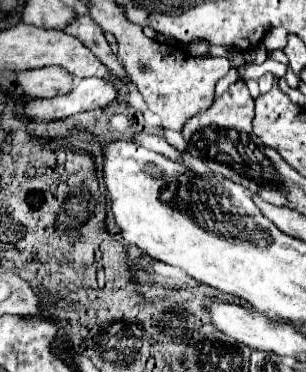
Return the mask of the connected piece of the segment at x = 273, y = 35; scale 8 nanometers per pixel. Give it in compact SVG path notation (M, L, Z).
M273 28L273 30L269 30L267 36L265 36L265 40L263 40L267 52L271 54L271 52L275 52L275 50L283 50L285 44L287 44L287 34L289 34L289 32L283 30L283 28Z

